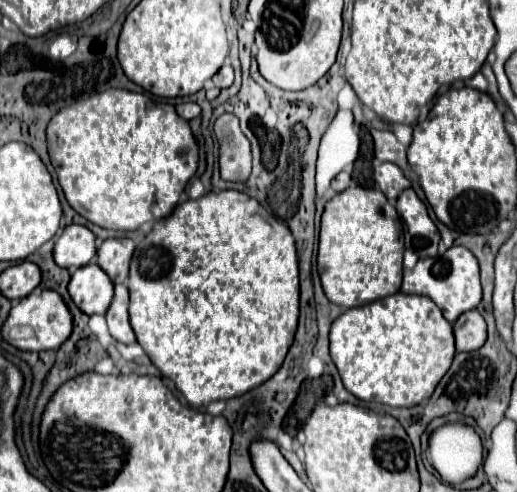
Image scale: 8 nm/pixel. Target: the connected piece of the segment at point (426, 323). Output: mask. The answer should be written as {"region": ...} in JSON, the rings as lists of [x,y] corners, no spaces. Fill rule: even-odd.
{"region":[[[395,293],[363,307],[347,309],[331,327],[331,359],[339,369],[343,385],[349,393],[363,401],[375,401],[391,407],[413,407],[433,395],[439,379],[449,371],[455,355],[453,325],[437,311],[429,297]]]}

